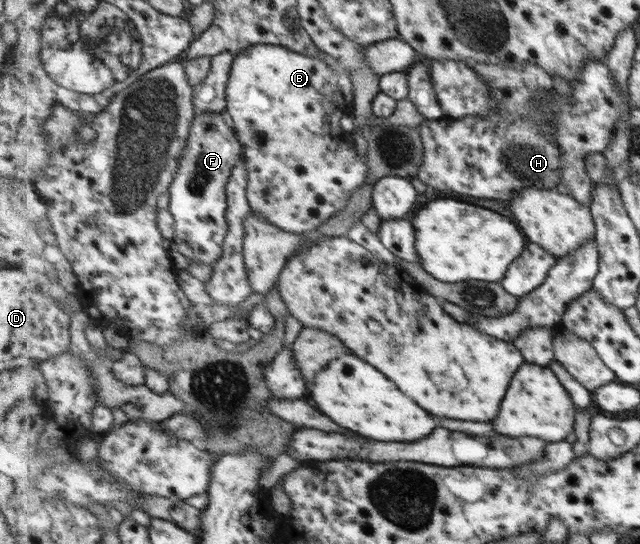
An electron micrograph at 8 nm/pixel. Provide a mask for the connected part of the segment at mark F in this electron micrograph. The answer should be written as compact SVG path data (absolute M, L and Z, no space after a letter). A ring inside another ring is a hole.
M198 113L190 131L185 157L169 187L168 209L175 219L173 241L188 259L215 263L223 254L230 231L228 185L244 147L224 113Z

